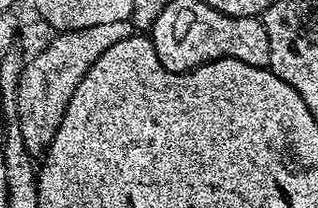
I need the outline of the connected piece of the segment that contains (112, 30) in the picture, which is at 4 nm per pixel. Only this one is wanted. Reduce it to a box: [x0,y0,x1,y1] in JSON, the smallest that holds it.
[17,20,134,154]

